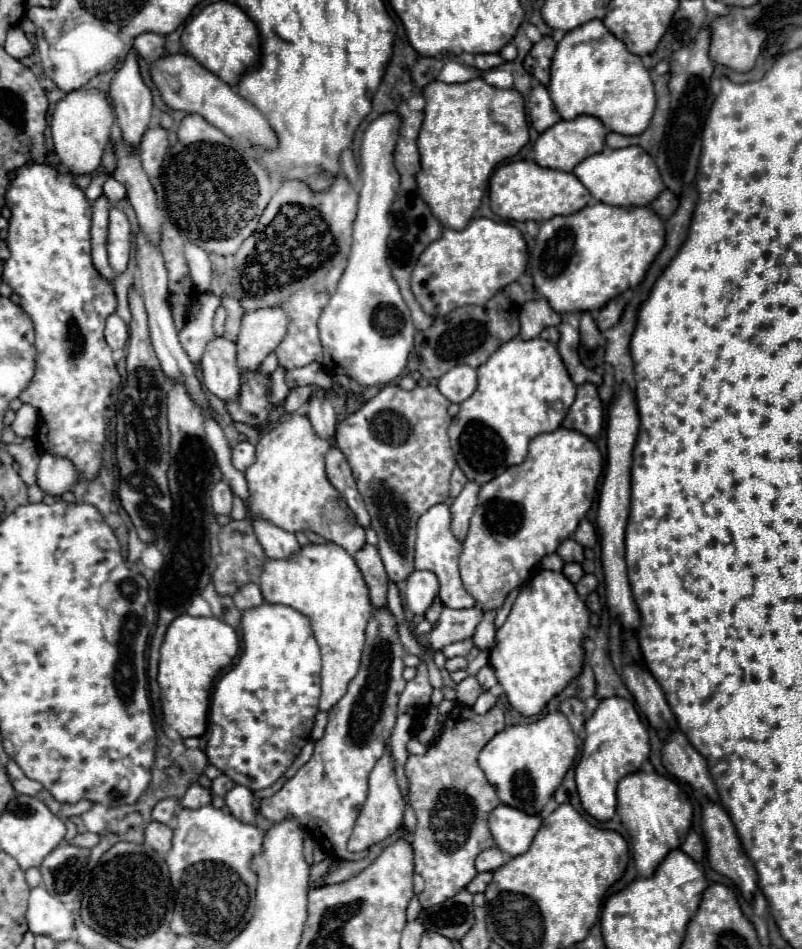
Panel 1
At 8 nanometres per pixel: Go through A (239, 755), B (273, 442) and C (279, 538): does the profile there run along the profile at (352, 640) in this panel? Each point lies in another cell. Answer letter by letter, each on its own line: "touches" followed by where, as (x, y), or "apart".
A: touches (315, 639)
B: touches (340, 546)
C: touches (287, 556)

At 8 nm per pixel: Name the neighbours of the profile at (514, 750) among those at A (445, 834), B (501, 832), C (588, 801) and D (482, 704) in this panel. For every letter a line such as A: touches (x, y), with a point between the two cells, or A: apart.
A: touches (482, 769)
B: touches (520, 809)
C: touches (578, 752)
D: apart

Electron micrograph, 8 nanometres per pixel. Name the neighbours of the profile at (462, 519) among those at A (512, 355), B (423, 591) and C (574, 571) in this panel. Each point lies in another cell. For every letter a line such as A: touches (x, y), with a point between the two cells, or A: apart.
A: touches (475, 481)
B: apart
C: apart

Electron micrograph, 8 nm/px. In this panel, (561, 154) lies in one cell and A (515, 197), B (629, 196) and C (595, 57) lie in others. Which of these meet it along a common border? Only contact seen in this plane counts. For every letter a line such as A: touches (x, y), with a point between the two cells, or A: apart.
A: touches (550, 168)
B: touches (586, 157)
C: touches (588, 114)

